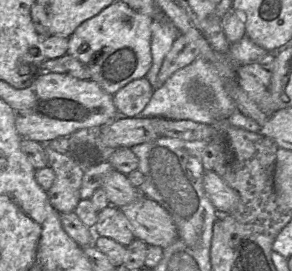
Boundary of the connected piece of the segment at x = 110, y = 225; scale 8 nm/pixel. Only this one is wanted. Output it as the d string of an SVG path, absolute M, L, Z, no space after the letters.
M109 205L98 213L93 232L96 236L111 238L124 247L127 247L135 239L128 219L120 208L113 205Z

